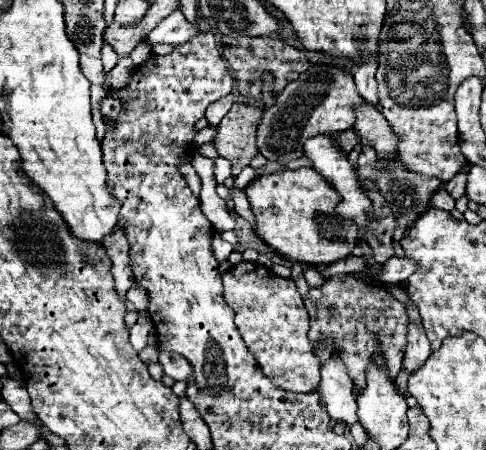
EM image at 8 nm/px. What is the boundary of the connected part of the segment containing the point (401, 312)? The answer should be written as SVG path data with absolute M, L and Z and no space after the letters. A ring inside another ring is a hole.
M335 275L328 278L320 288L310 288L304 304L310 317L308 336L315 342L319 339L326 343L316 343L315 352L323 364L331 354L334 339L344 350L346 372L354 382L354 390L362 392L366 388L364 370L368 362L376 362L388 368L388 378L396 380L404 350L406 350L406 332L408 332L408 312L406 306L394 300L386 288L372 286L370 278L358 278L356 275Z

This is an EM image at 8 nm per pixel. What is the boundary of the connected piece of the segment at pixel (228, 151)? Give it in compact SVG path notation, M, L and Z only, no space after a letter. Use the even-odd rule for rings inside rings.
M234 104L230 112L218 124L216 138L212 144L216 146L222 158L232 162L232 176L238 176L244 166L258 154L256 148L256 128L262 110L248 104ZM240 164L240 170L238 170Z

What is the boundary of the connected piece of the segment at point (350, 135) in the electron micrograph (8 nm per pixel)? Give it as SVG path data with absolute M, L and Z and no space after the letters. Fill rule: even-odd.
M346 130L346 132L340 132L336 134L336 140L334 144L344 152L344 154L350 154L350 150L358 144L358 136L352 132L352 130Z

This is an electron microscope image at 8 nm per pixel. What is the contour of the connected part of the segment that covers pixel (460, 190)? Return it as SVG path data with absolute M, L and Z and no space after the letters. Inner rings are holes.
M466 166L454 180L450 180L450 182L444 184L444 190L446 190L454 200L458 200L458 198L464 196L464 188L466 188L466 172L468 172L468 166Z

